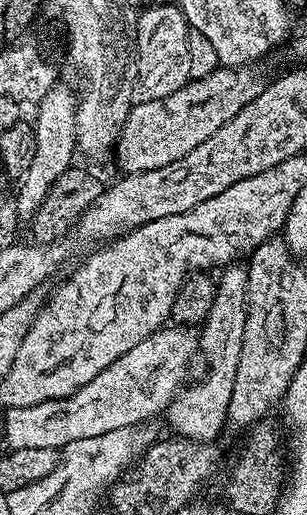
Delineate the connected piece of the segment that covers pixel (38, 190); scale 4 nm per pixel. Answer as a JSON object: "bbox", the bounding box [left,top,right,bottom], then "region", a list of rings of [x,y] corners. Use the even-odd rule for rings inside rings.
{"bbox":[16,84,78,220],"region":[[[64,84],[54,86],[51,92],[36,107],[37,118],[33,122],[35,132],[35,156],[31,160],[31,168],[16,183],[17,216],[21,220],[32,219],[39,204],[47,200],[47,192],[51,192],[51,184],[63,176],[74,165],[73,154],[78,153],[77,133],[75,132],[75,120],[77,119],[78,95],[73,94]]]}

